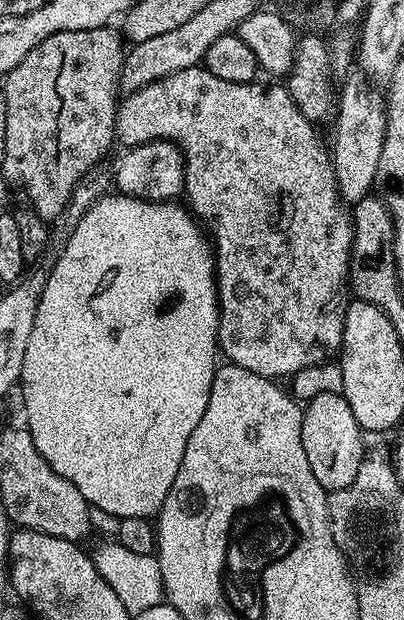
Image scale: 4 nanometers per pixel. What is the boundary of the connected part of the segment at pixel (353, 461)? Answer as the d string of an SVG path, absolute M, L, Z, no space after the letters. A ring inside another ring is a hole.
M336 390L320 392L309 404L305 403L303 409L302 450L306 450L306 462L310 462L314 478L318 478L318 486L330 494L350 486L366 459L366 436L358 426L346 398Z

